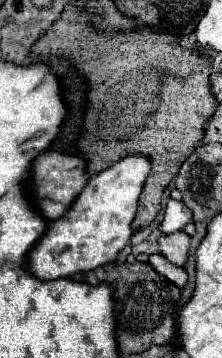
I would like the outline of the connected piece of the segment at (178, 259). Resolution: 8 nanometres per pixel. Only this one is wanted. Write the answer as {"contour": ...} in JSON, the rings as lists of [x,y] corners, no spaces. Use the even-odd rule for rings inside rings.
{"contour":[[[174,232],[164,234],[160,240],[160,254],[166,256],[172,264],[184,266],[188,262],[188,250],[190,250],[190,236],[186,232]]]}

